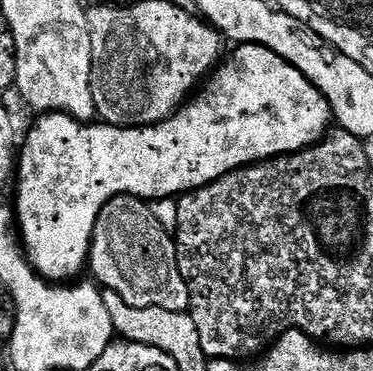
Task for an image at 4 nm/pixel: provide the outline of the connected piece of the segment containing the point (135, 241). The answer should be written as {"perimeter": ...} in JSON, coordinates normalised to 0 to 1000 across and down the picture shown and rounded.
{"perimeter":[[[322,526],[287,553],[265,574],[255,596],[255,628],[239,674],[236,728],[249,728],[247,749],[279,782],[319,790],[340,822],[362,822],[373,833],[458,833],[461,838],[509,836],[507,771],[480,725],[475,701],[475,658],[466,636],[426,596],[416,596],[416,574],[405,574],[399,547],[359,526]]]}

